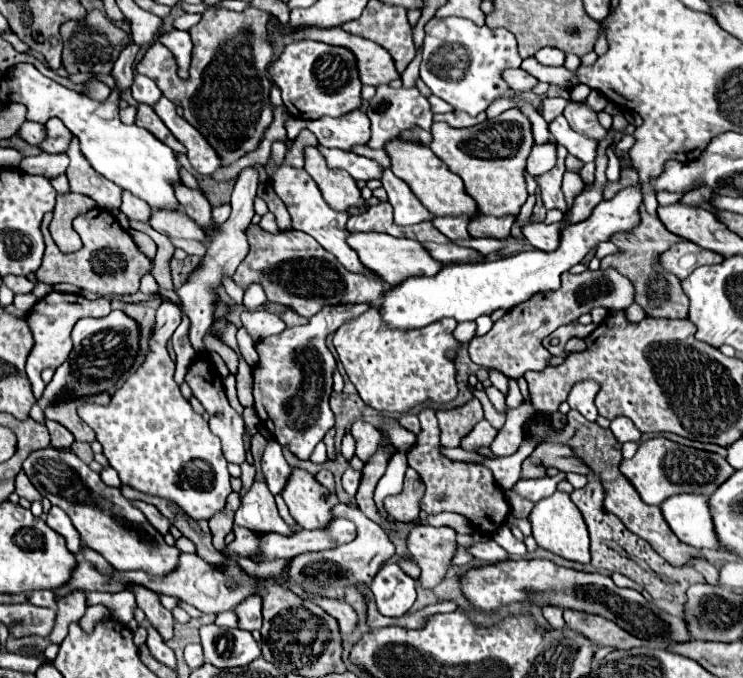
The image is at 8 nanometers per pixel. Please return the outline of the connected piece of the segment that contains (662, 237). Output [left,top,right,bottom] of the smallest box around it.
[601,204,689,318]

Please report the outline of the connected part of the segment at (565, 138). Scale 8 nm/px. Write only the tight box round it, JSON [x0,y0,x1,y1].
[549,116,597,162]

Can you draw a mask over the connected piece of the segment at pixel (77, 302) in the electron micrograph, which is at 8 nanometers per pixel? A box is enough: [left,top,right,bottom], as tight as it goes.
[27,292,111,400]

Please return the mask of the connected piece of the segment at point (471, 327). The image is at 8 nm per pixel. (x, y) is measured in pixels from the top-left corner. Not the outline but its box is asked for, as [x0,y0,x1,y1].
[453,322,475,342]

